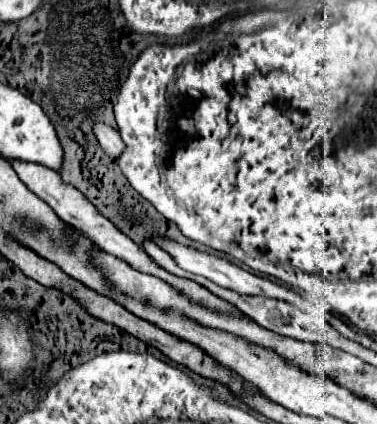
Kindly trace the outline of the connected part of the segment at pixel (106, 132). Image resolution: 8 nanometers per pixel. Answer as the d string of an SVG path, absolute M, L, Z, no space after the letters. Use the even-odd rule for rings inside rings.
M95 122L93 124L93 134L97 138L97 142L101 144L101 148L113 156L113 158L119 158L121 152L123 152L123 142L121 142L121 136L115 128L103 124L103 122Z

